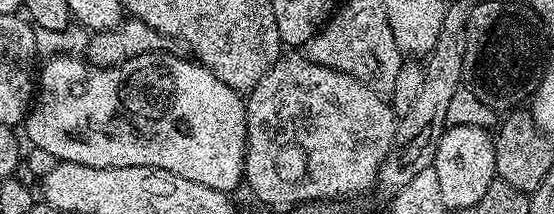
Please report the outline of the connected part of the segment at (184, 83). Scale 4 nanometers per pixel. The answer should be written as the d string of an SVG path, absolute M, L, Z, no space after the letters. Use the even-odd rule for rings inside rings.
M176 53L158 55L136 55L133 59L122 61L113 67L93 67L83 58L75 55L58 55L47 60L48 63L39 68L38 90L34 102L22 124L22 131L28 134L29 144L38 150L45 150L61 163L77 163L90 165L98 169L107 167L153 167L166 169L166 173L178 173L178 177L186 177L186 181L198 181L198 185L210 185L210 189L218 189L229 193L241 186L244 178L244 154L246 153L246 103L238 97L230 85L218 81L214 73L210 73L201 63L191 58L179 59Z

